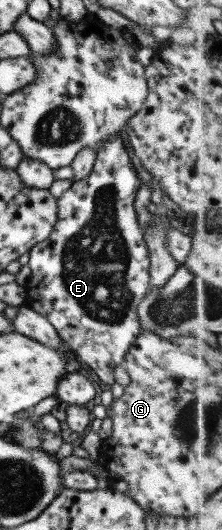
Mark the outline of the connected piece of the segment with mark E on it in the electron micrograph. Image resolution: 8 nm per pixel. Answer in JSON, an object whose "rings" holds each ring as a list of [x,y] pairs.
{"rings":[[[119,133],[108,137],[96,151],[90,173],[82,179],[72,180],[70,187],[55,198],[56,224],[46,240],[28,251],[30,275],[23,285],[24,305],[43,316],[67,347],[96,373],[106,387],[114,382],[114,366],[122,365],[127,348],[139,334],[136,308],[149,290],[150,280],[148,251],[132,207],[140,179],[126,150]]]}

